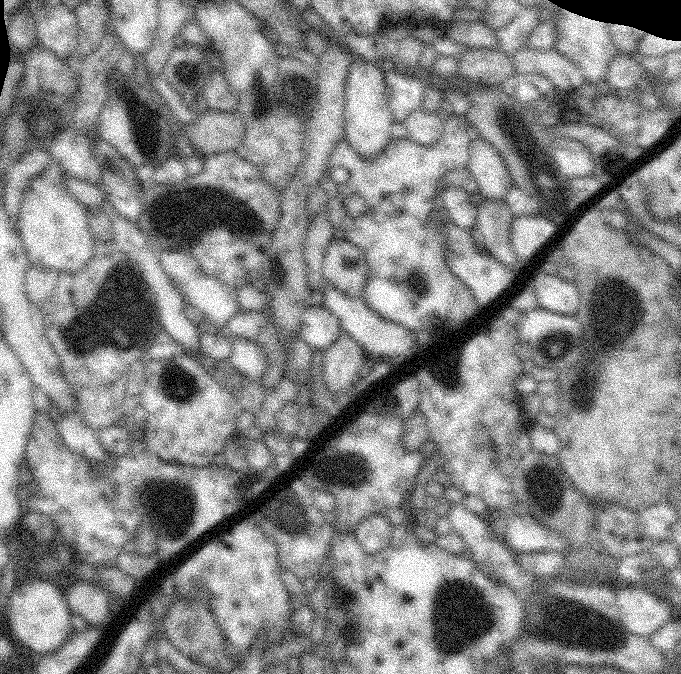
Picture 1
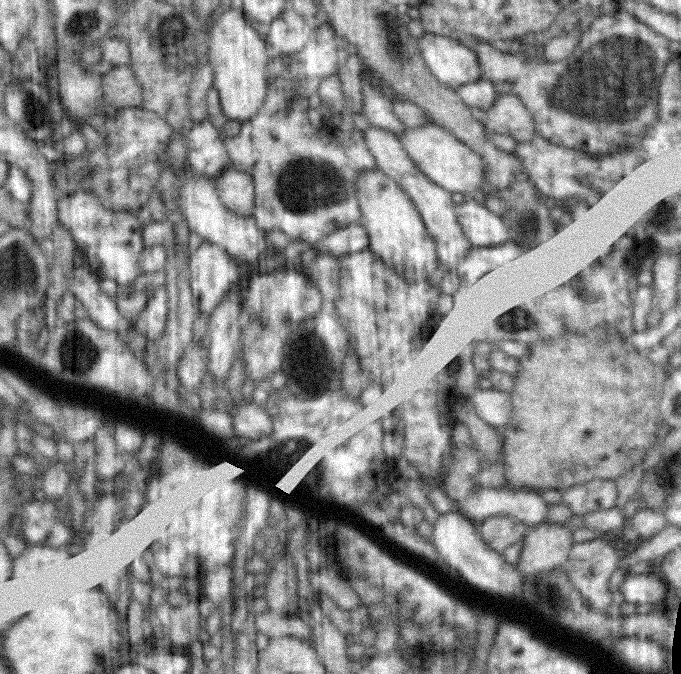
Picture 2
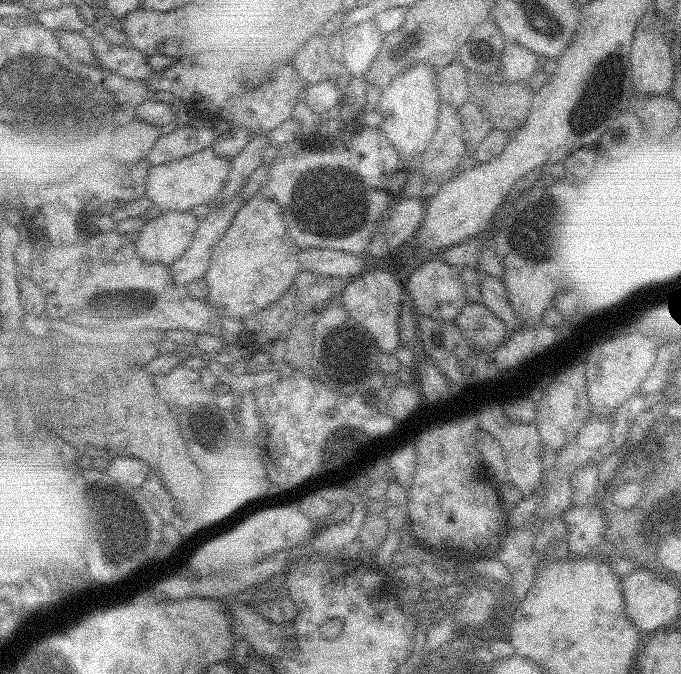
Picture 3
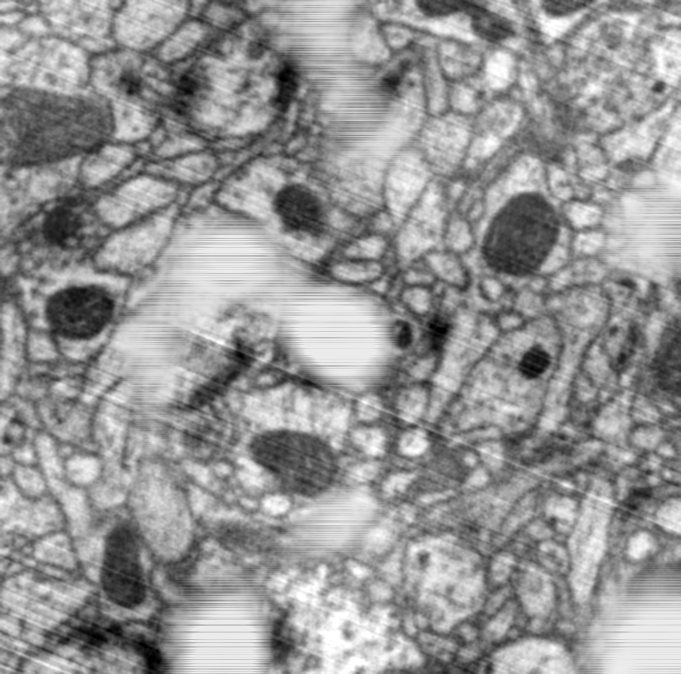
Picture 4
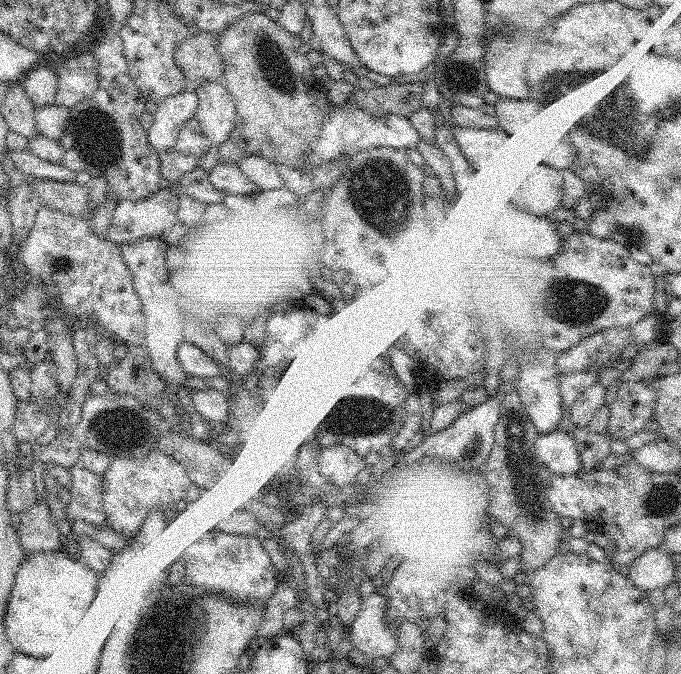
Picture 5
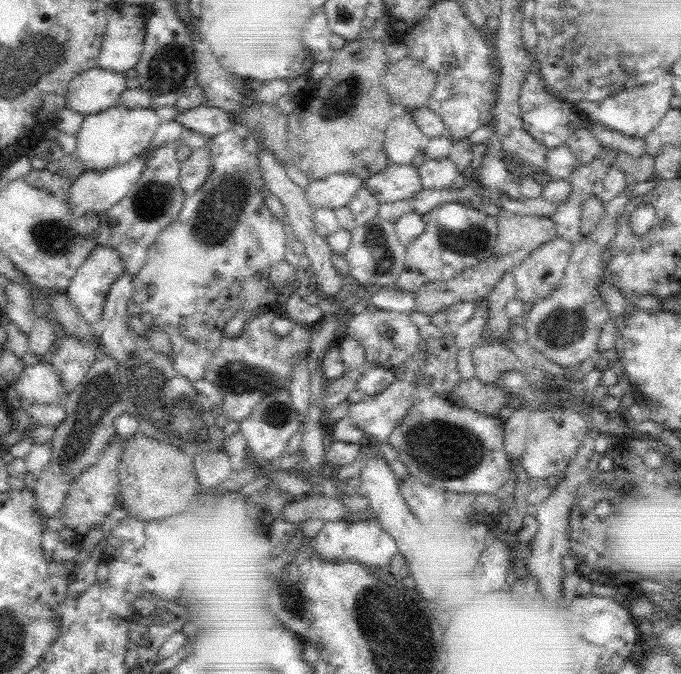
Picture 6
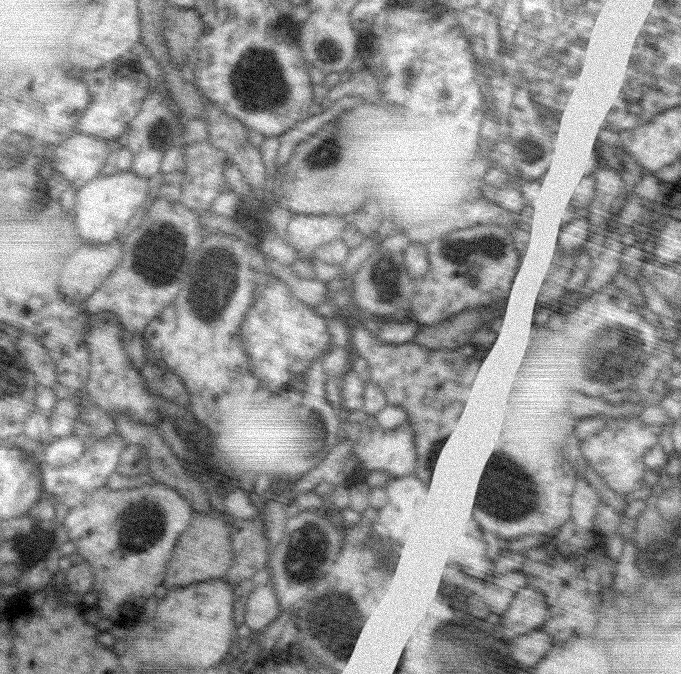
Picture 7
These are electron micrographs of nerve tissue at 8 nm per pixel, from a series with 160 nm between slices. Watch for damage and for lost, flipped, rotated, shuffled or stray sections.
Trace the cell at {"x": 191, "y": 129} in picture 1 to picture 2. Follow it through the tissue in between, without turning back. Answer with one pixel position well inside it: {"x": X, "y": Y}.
{"x": 122, "y": 90}

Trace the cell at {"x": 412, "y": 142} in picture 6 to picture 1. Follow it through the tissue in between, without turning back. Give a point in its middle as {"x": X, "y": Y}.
{"x": 367, "y": 121}

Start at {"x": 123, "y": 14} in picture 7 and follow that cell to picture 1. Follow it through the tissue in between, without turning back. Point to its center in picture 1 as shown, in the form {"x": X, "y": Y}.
{"x": 583, "y": 36}

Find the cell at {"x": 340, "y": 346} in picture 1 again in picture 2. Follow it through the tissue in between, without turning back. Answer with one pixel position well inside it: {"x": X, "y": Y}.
{"x": 222, "y": 330}

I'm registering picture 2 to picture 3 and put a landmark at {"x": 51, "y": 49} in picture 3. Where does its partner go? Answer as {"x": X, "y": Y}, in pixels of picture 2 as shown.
{"x": 601, "y": 35}

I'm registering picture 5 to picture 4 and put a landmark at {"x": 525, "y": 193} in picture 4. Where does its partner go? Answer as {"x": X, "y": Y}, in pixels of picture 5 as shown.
{"x": 97, "y": 101}

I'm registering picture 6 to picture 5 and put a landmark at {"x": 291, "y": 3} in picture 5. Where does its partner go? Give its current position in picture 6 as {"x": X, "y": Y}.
{"x": 346, "y": 12}

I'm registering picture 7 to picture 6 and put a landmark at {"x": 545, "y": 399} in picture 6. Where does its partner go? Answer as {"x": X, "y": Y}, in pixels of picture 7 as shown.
{"x": 603, "y": 428}

